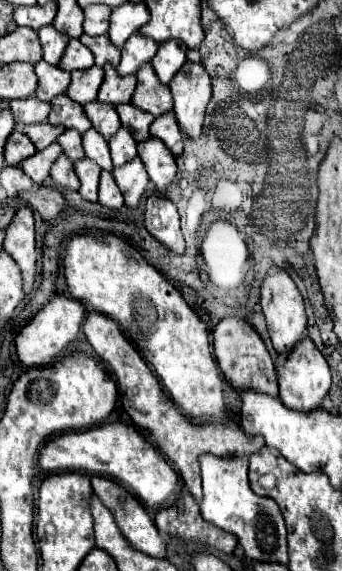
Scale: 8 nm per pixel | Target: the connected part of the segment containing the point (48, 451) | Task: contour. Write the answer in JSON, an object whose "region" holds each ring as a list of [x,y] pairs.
{"region":[[[106,423],[102,427],[86,429],[86,431],[68,431],[58,433],[40,449],[38,465],[46,473],[62,473],[62,471],[84,471],[90,475],[112,477],[124,485],[128,485],[148,507],[164,505],[176,485],[178,475],[172,465],[158,453],[158,449],[134,427],[126,423]]]}

